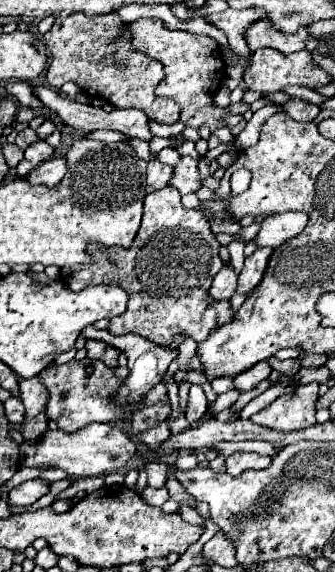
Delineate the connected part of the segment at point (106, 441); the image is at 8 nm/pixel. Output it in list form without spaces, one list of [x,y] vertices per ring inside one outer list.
[[[91,423],[77,433],[65,433],[61,429],[47,431],[47,435],[39,443],[35,443],[35,445],[23,443],[21,445],[21,463],[27,467],[55,465],[57,469],[63,469],[65,473],[69,473],[71,479],[103,477],[113,471],[143,471],[143,469],[147,469],[147,485],[151,485],[153,489],[165,487],[167,467],[171,467],[171,463],[165,463],[165,461],[143,459],[143,455],[139,455],[135,441],[111,423]]]

